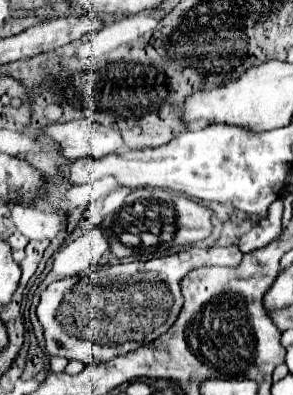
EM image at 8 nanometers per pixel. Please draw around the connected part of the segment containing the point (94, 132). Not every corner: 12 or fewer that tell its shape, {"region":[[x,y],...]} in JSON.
{"region":[[90,119],[44,133],[72,161],[102,159],[124,145],[118,131]]}

